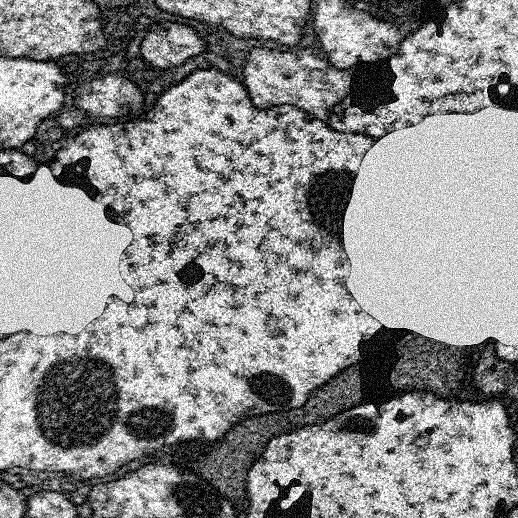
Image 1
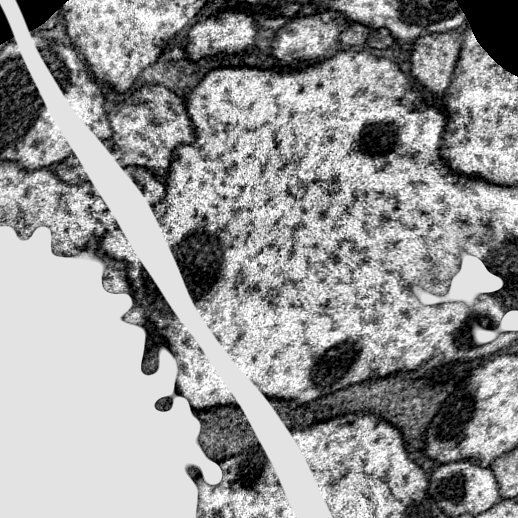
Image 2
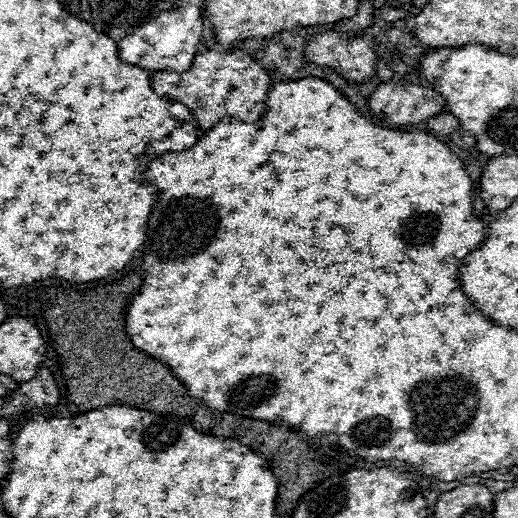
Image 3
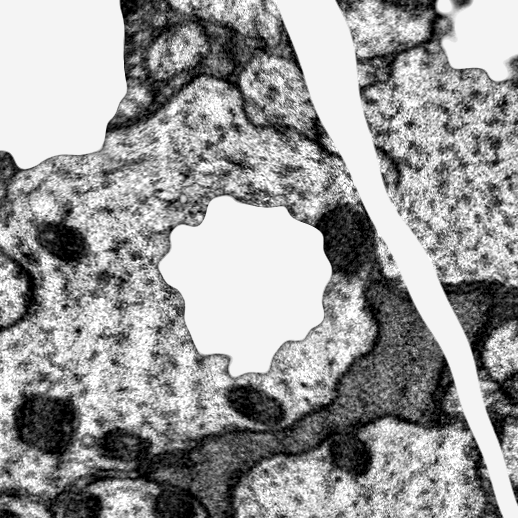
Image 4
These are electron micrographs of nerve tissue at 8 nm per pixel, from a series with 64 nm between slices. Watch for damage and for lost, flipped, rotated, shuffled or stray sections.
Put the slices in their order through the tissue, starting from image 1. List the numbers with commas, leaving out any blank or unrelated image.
1, 2, 3, 4

